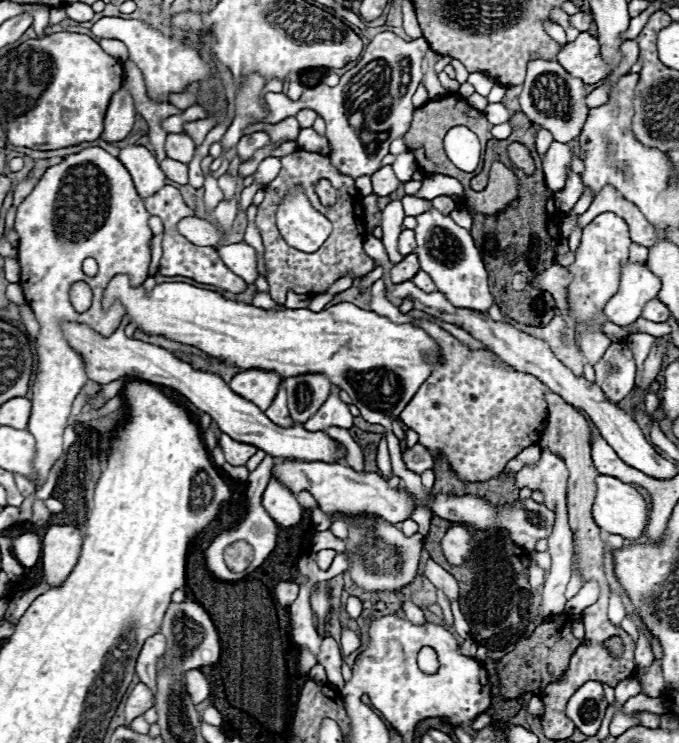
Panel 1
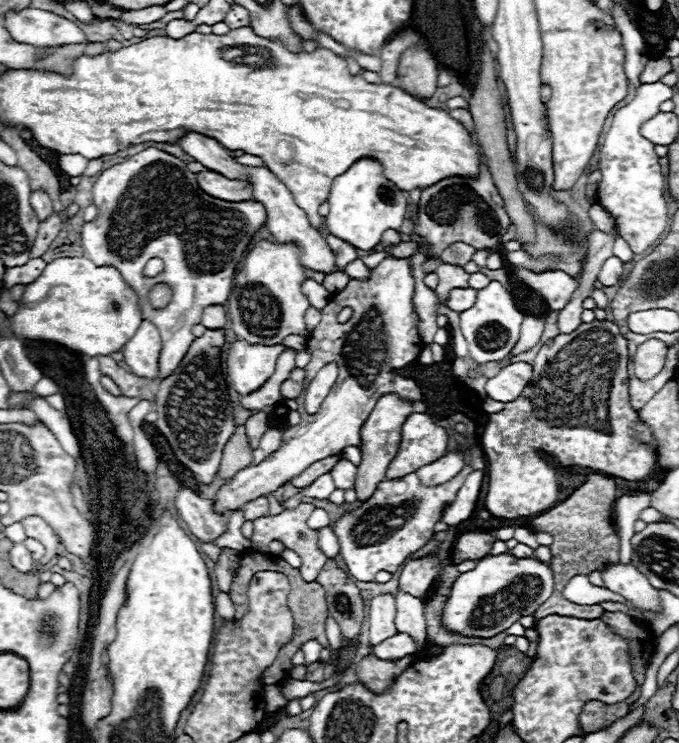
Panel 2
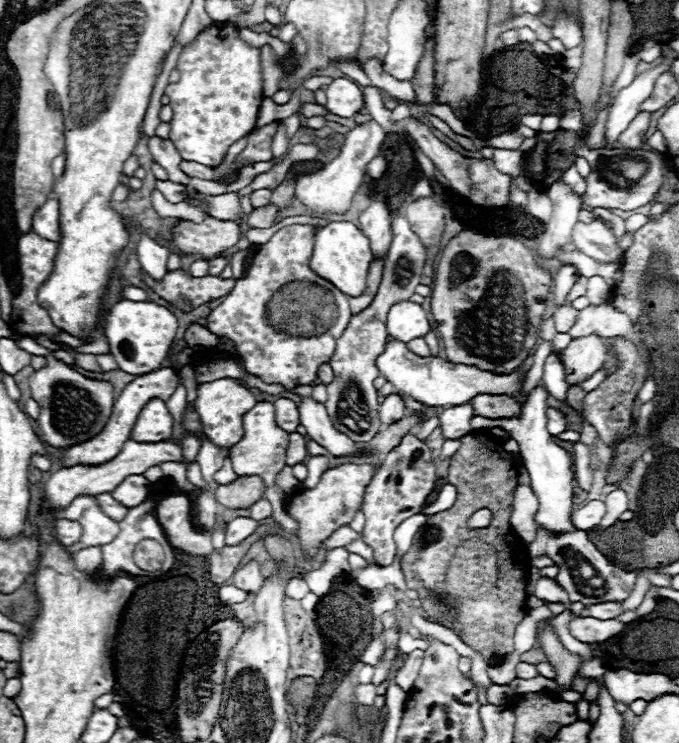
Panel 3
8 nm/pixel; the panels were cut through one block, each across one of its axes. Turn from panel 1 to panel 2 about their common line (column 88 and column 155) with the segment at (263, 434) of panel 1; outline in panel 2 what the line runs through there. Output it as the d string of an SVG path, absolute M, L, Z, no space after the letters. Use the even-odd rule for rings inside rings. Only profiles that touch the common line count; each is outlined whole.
M144 320L136 334L122 346L124 362L136 376L142 378L156 378L158 376L158 358L160 358L160 334Z

